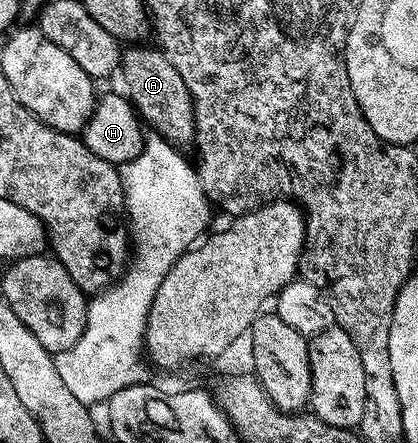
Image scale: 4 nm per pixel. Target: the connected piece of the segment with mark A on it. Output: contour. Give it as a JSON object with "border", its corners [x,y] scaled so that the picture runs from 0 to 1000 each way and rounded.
{"border":[[[311,99],[301,104],[289,120],[289,149],[285,153],[287,169],[294,169],[299,201],[309,228],[318,242],[325,244],[330,257],[340,271],[368,296],[383,312],[395,314],[423,339],[443,341],[469,321],[471,284],[464,269],[464,228],[457,219],[455,203],[447,201],[447,187],[438,183],[438,174],[431,172],[428,160],[419,147],[409,144],[409,138],[395,124],[395,117],[378,104],[359,99]]]}

